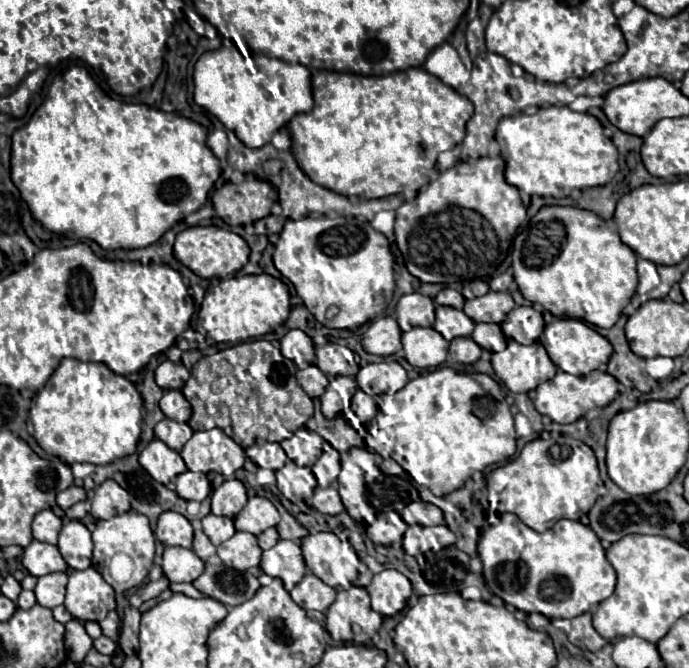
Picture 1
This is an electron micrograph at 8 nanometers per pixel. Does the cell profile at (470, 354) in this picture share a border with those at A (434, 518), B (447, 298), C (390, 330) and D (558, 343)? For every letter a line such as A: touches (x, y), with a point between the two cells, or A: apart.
A: apart
B: apart
C: apart
D: apart

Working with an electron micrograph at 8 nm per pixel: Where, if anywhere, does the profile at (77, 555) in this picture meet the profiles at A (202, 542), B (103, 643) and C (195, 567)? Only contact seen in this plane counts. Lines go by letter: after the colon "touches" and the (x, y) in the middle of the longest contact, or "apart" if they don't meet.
A: apart
B: apart
C: apart

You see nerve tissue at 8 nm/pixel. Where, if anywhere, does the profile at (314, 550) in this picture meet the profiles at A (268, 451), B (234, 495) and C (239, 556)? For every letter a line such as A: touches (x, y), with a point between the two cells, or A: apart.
A: apart
B: apart
C: apart

